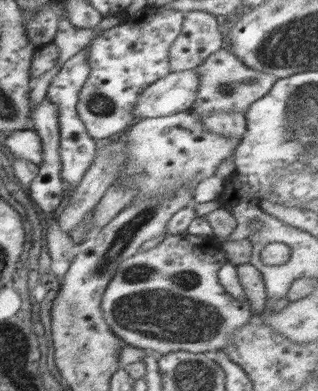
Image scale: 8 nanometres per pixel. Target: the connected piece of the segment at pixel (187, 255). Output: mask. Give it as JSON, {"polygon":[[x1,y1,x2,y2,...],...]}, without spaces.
{"polygon":[[188,231,166,234,163,241,147,250,122,260,115,276,107,284,101,301,103,317,109,327,125,343,144,350,150,349,159,355,175,351,191,353,214,353,231,343,231,335,245,323,258,319,253,314,248,300,233,298,219,283,218,271,227,262,217,237,195,235]]}

